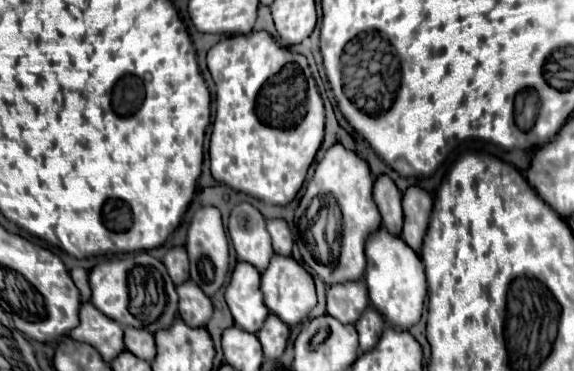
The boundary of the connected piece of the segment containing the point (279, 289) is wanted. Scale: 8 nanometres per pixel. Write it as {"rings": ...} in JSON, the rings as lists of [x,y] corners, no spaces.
{"rings":[[[281,254],[271,256],[269,266],[261,274],[261,290],[265,296],[267,308],[271,312],[275,312],[289,326],[303,322],[309,316],[311,308],[317,304],[313,274],[301,262],[297,262],[291,256],[281,256]]]}

